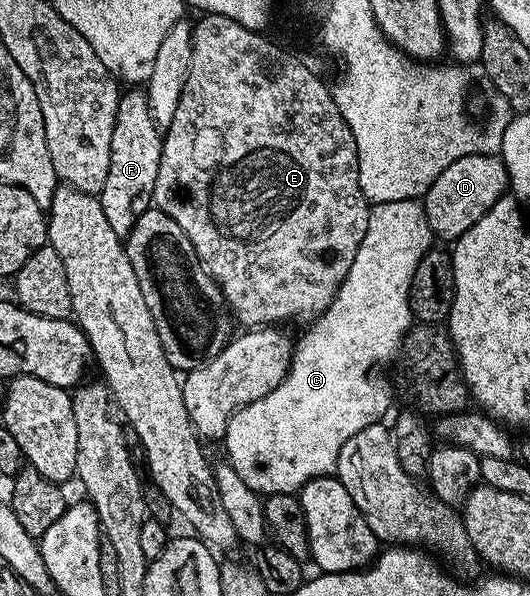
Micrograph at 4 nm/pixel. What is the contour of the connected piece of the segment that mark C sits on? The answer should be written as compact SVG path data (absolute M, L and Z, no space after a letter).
M418 200L371 205L369 227L365 231L365 239L361 239L361 243L357 247L357 255L353 259L353 267L349 267L349 275L345 275L341 287L336 291L335 298L329 303L327 310L310 322L309 328L311 330L300 341L297 341L291 354L291 366L287 368L287 374L281 379L277 387L273 387L273 391L269 391L269 395L265 395L253 403L241 407L231 416L231 422L227 424L227 436L225 438L225 444L227 444L226 460L237 471L237 475L241 475L241 479L254 493L260 495L270 495L272 493L298 494L305 483L309 483L318 477L332 476L337 470L337 459L341 455L341 447L345 447L345 443L349 443L349 439L353 439L353 435L357 435L357 431L361 431L367 425L380 424L384 420L383 416L386 415L387 408L391 405L391 393L387 390L386 379L379 374L379 368L394 353L396 356L400 352L403 338L407 336L407 331L413 324L411 316L411 280L413 279L413 271L420 259L427 254L428 249L432 248L432 245L433 234L429 223L425 219L422 204Z

